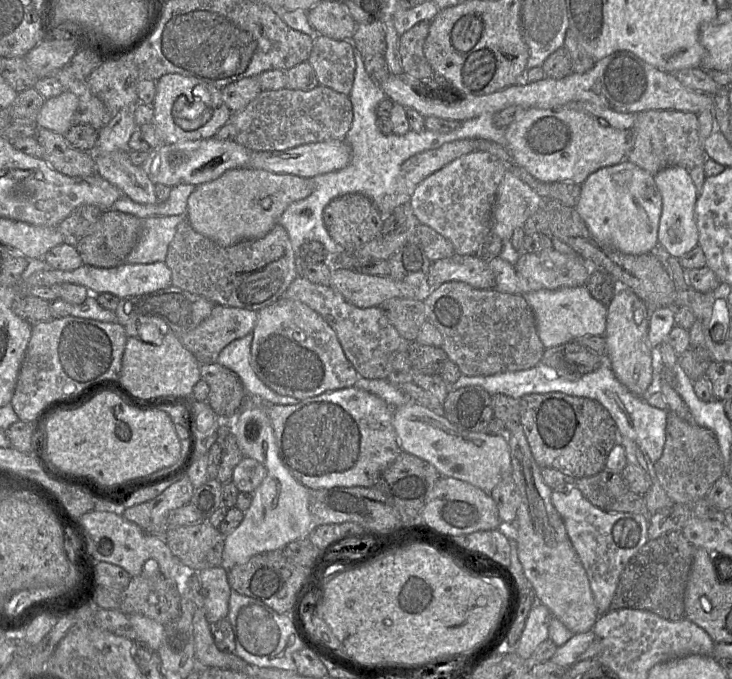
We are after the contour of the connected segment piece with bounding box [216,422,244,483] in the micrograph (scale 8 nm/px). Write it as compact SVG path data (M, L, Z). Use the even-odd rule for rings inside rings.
M233 422L219 428L219 436L216 442L220 445L222 451L217 479L221 483L226 483L232 480L235 467L244 458L234 434Z

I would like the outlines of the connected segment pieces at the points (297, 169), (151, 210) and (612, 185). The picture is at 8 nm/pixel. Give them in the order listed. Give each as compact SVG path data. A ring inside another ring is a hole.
M329 140L299 145L281 151L252 152L247 166L273 173L292 174L304 178L329 173L346 167L351 159L351 148L345 140Z
M192 184L173 186L168 199L156 204L139 204L127 196L121 196L113 204L112 210L131 214L140 219L184 215L187 212L188 198L195 189L196 186Z
M627 159L590 174L581 185L575 208L592 236L607 247L639 255L650 253L658 243L662 196L654 175Z

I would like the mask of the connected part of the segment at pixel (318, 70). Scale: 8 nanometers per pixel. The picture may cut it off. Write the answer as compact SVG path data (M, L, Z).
M317 34L308 59L320 85L349 95L356 68L351 40L338 40Z

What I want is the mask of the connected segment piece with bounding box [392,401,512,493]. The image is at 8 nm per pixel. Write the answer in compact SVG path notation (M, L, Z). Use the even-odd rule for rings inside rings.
M415 401L393 408L392 423L402 451L432 464L441 477L459 479L491 493L503 478L511 475L506 434L489 435L462 429L452 424L443 413L436 413Z

